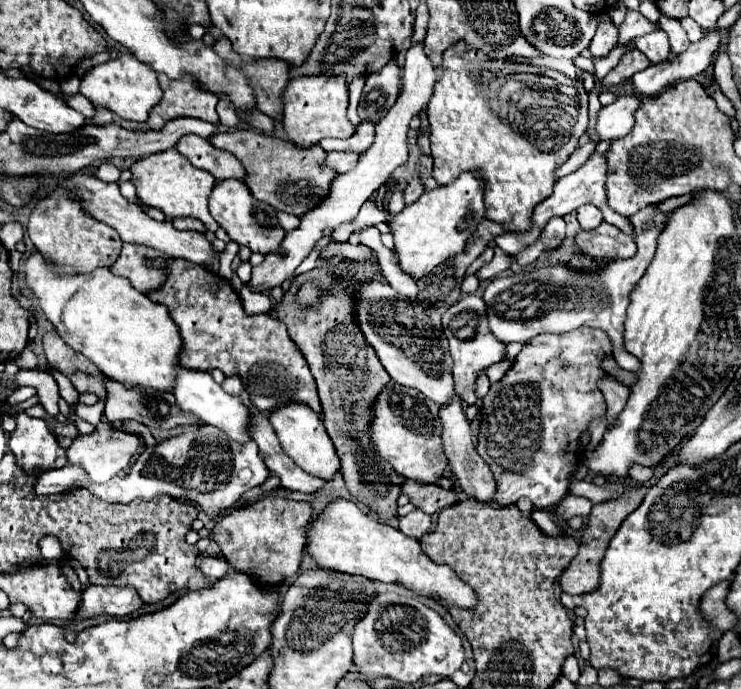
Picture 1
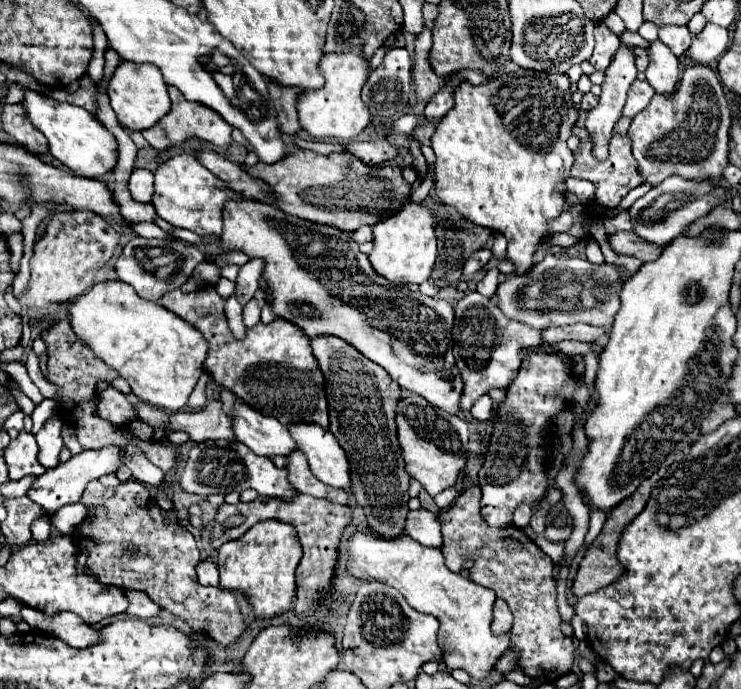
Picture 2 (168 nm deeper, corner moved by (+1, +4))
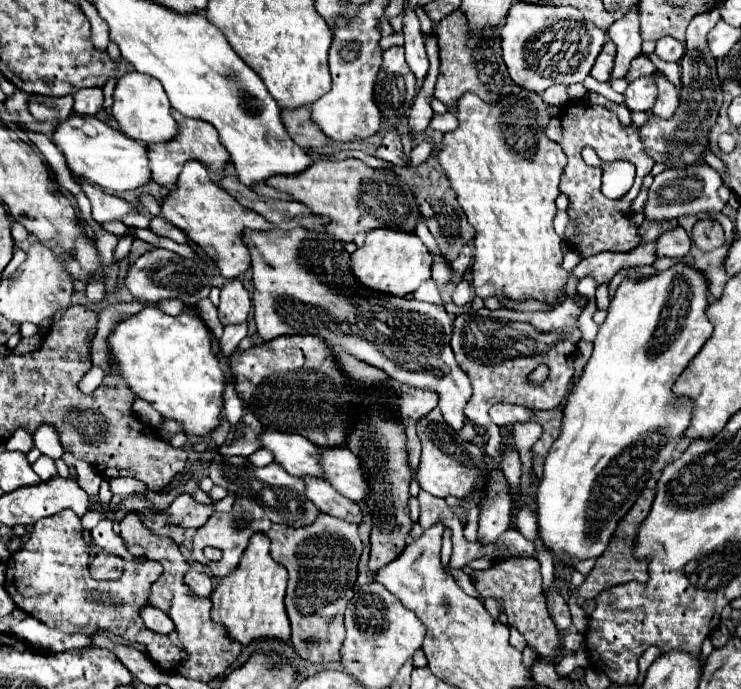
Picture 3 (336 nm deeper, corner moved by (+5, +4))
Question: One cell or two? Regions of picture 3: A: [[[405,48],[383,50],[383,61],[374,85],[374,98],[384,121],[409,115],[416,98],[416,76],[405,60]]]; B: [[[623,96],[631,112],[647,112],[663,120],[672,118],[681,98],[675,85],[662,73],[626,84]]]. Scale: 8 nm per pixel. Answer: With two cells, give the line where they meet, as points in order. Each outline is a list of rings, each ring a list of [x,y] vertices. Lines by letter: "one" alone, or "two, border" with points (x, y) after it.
A: one
B: two, border (656, 74), (657, 98), (653, 103), (650, 113)

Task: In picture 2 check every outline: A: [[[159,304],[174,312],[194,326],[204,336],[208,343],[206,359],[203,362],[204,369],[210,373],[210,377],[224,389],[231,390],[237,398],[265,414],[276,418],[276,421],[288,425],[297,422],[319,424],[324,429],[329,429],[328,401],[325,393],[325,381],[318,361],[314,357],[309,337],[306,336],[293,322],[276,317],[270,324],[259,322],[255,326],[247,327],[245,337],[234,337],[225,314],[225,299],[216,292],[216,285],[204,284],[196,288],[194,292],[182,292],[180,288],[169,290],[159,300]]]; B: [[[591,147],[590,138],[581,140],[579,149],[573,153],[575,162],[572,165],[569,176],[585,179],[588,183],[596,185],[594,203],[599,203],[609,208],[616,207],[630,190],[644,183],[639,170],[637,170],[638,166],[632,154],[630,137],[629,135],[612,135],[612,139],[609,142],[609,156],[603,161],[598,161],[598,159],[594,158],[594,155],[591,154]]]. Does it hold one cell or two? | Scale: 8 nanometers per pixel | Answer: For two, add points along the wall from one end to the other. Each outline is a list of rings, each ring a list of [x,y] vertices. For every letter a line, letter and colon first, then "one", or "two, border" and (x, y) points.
A: one
B: one

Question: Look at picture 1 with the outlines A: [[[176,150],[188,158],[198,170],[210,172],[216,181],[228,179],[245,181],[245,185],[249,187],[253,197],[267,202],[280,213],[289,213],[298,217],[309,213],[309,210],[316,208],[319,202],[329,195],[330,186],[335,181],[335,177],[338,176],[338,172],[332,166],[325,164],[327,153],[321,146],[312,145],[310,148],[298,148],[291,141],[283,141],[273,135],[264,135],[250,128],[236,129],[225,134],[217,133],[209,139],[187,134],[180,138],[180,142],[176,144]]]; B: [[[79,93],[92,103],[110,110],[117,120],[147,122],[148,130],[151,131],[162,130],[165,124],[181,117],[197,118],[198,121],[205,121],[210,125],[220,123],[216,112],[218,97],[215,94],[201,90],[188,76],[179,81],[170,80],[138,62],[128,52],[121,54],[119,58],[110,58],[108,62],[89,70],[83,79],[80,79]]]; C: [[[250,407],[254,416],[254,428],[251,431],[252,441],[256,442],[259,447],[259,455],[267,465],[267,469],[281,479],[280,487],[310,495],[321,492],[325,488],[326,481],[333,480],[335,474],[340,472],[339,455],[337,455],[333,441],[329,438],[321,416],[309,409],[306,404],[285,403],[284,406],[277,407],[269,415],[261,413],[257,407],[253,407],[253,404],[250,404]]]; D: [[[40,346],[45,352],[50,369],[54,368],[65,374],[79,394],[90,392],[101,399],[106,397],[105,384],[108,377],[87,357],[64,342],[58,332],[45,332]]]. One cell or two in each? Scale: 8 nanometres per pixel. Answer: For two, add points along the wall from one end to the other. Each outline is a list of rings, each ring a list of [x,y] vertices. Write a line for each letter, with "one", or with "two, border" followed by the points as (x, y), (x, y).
A: two, border (207, 139), (216, 147), (228, 151), (243, 166), (245, 180)
B: two, border (158, 74), (157, 81), (162, 90), (162, 96), (150, 110), (146, 121)
C: two, border (268, 415), (268, 422), (273, 428), (282, 449), (309, 474), (325, 481)
D: one

